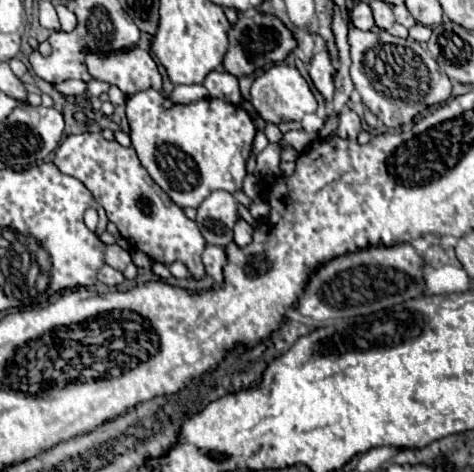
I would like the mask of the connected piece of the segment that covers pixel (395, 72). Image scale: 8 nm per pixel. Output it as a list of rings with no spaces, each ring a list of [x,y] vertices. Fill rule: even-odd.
[[[347,22],[351,46],[351,80],[363,104],[389,128],[409,124],[419,112],[441,104],[451,96],[451,80],[413,38],[395,38],[389,32],[363,32]]]

